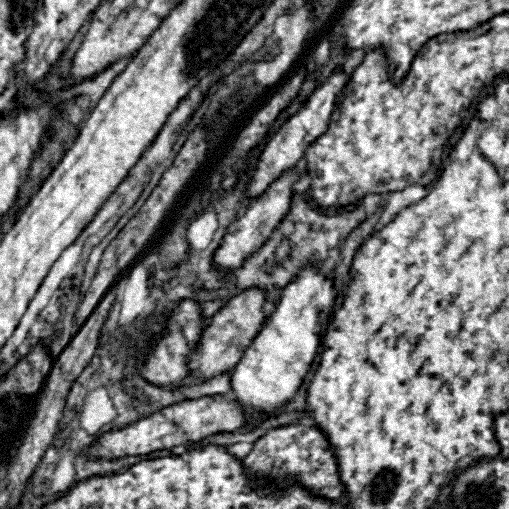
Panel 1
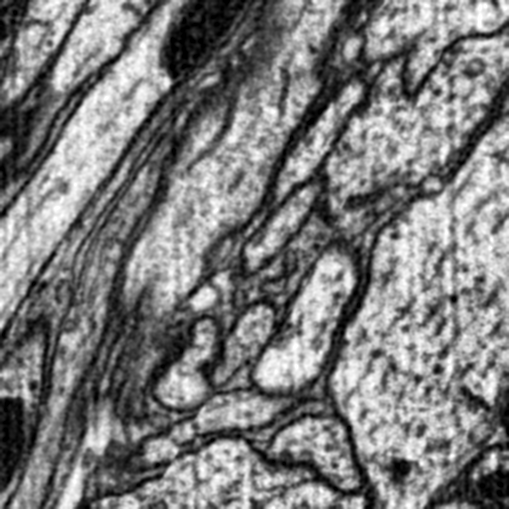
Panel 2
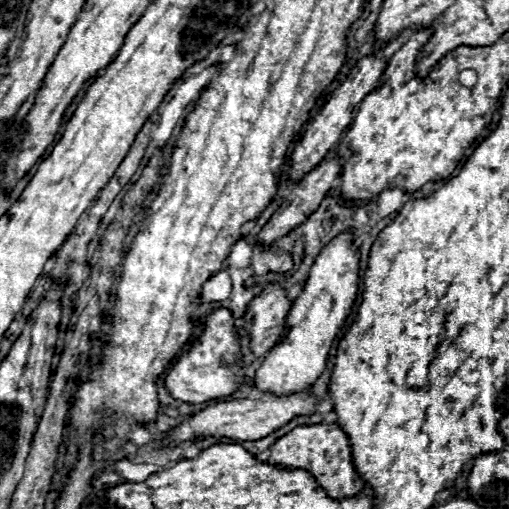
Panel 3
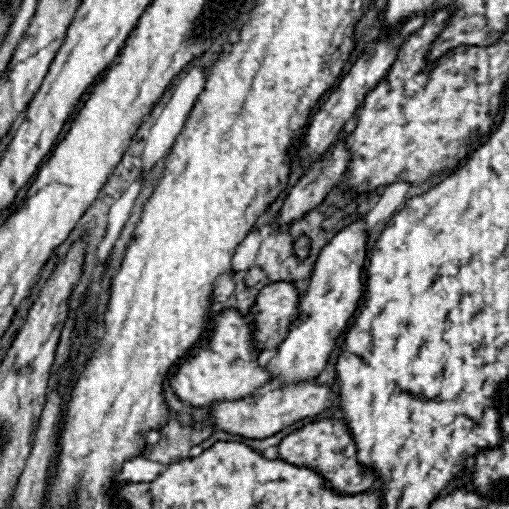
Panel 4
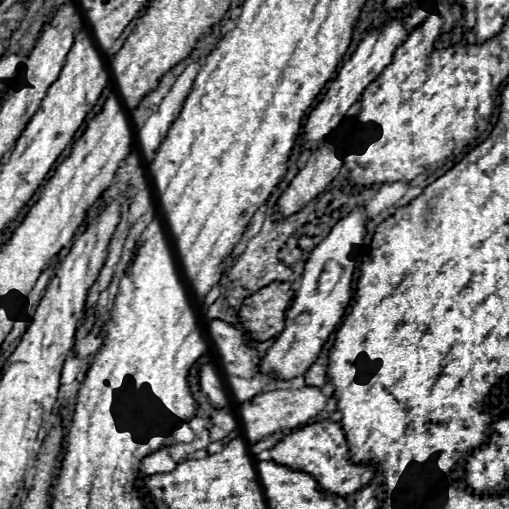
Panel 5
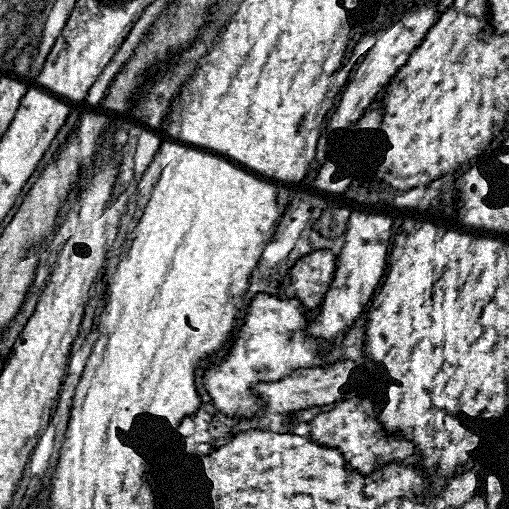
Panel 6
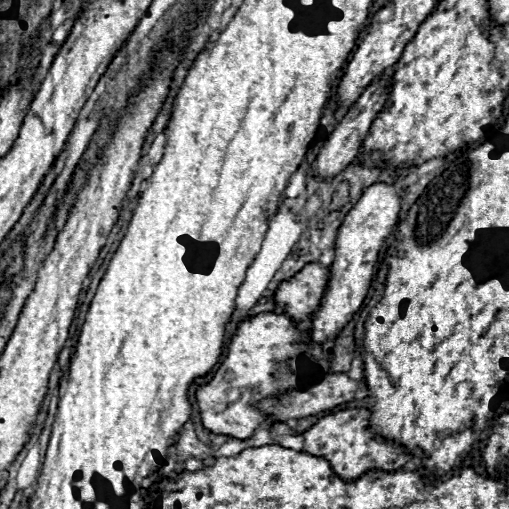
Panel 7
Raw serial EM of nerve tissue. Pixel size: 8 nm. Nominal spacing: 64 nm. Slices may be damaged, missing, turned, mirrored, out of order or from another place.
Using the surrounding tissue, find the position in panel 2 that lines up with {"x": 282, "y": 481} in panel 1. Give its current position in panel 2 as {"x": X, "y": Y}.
{"x": 296, "y": 476}

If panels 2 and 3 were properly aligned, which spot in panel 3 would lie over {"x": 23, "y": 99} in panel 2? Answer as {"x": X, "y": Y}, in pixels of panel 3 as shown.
{"x": 30, "y": 89}

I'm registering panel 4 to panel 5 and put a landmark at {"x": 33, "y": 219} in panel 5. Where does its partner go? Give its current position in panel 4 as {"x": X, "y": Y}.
{"x": 22, "y": 224}

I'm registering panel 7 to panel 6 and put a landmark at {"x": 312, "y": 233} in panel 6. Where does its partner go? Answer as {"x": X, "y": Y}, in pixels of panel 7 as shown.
{"x": 294, "y": 255}

